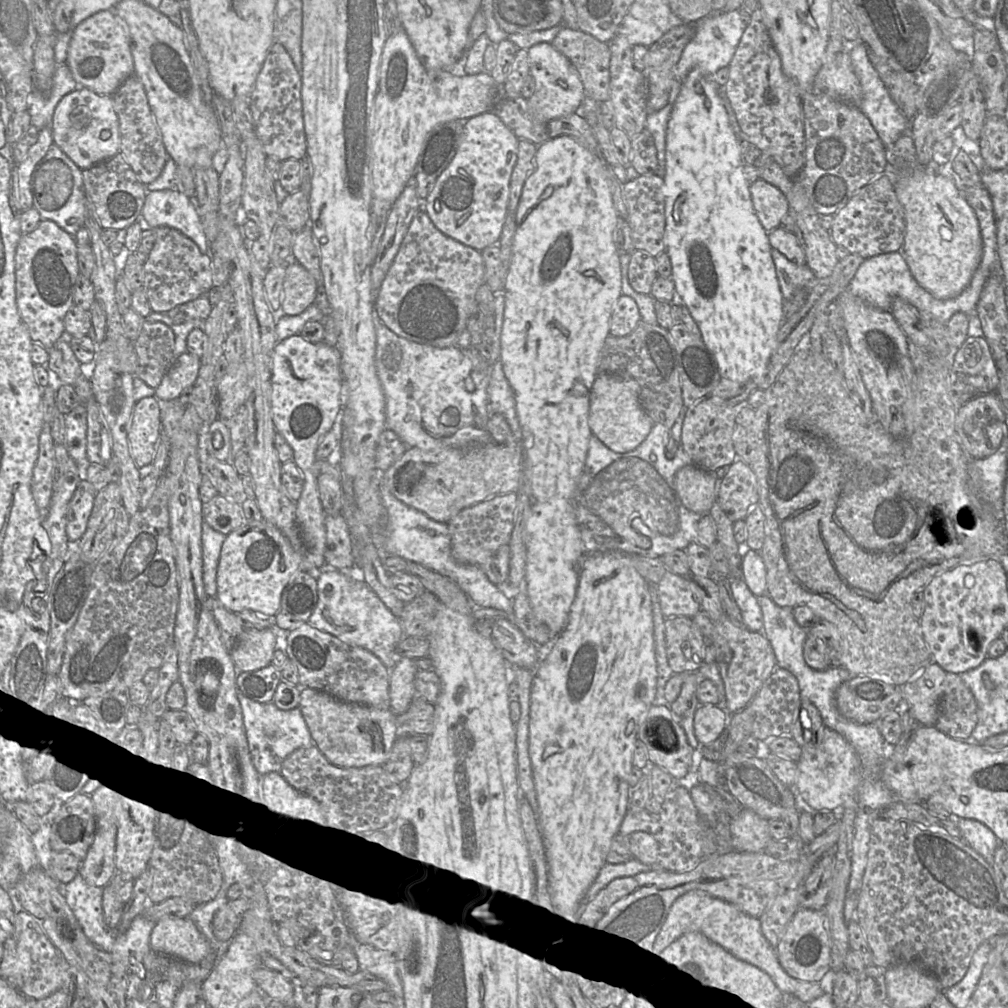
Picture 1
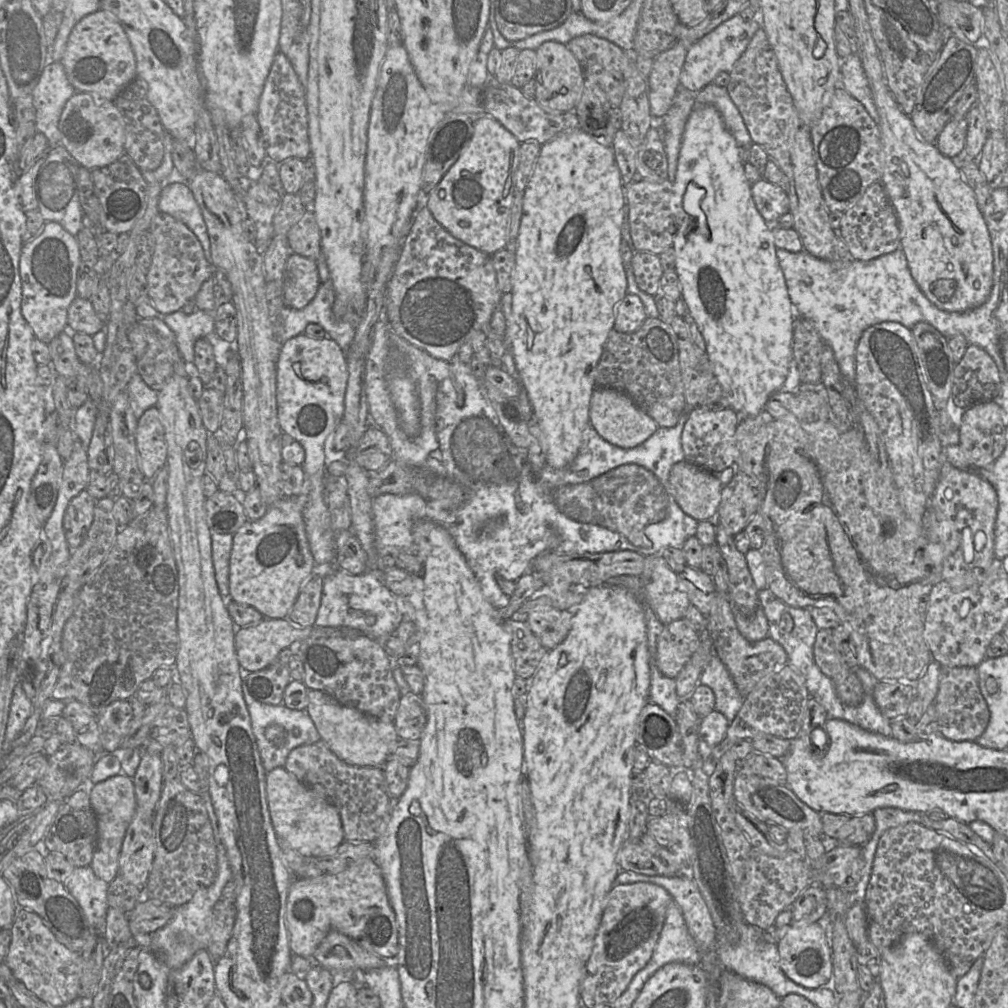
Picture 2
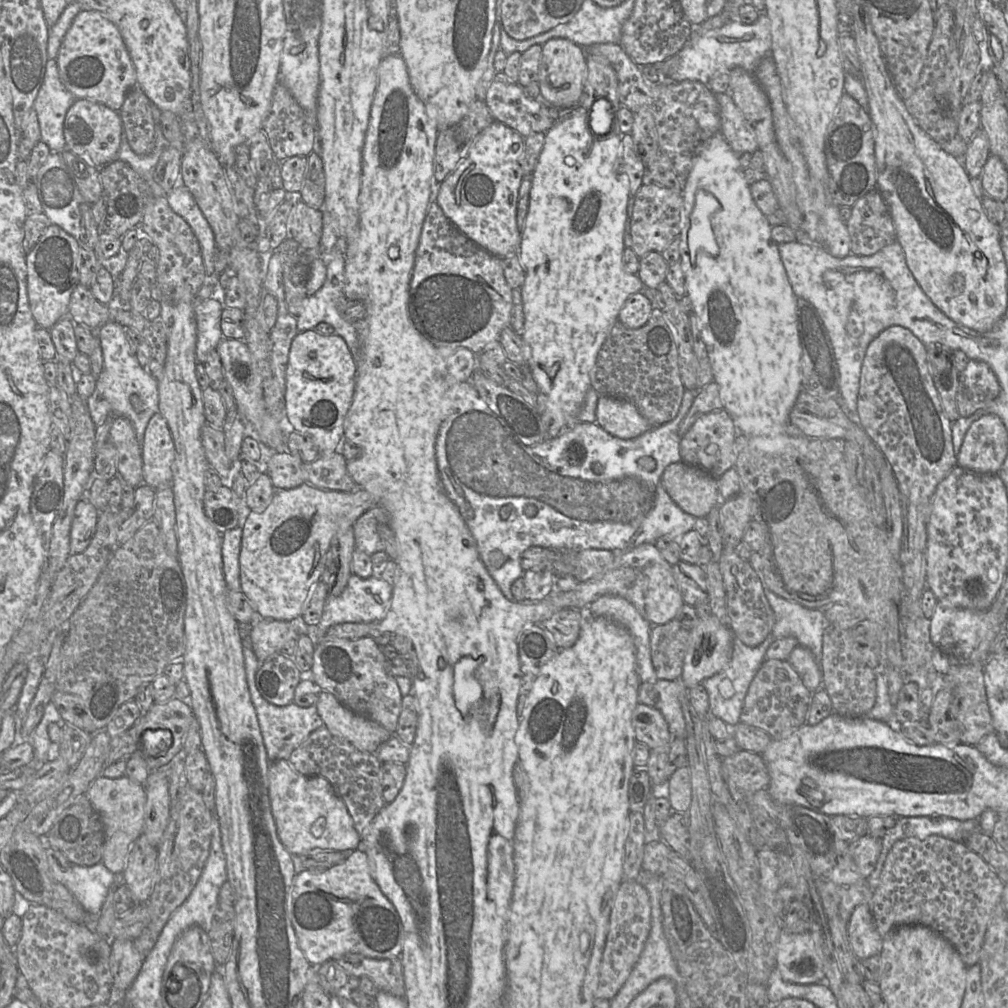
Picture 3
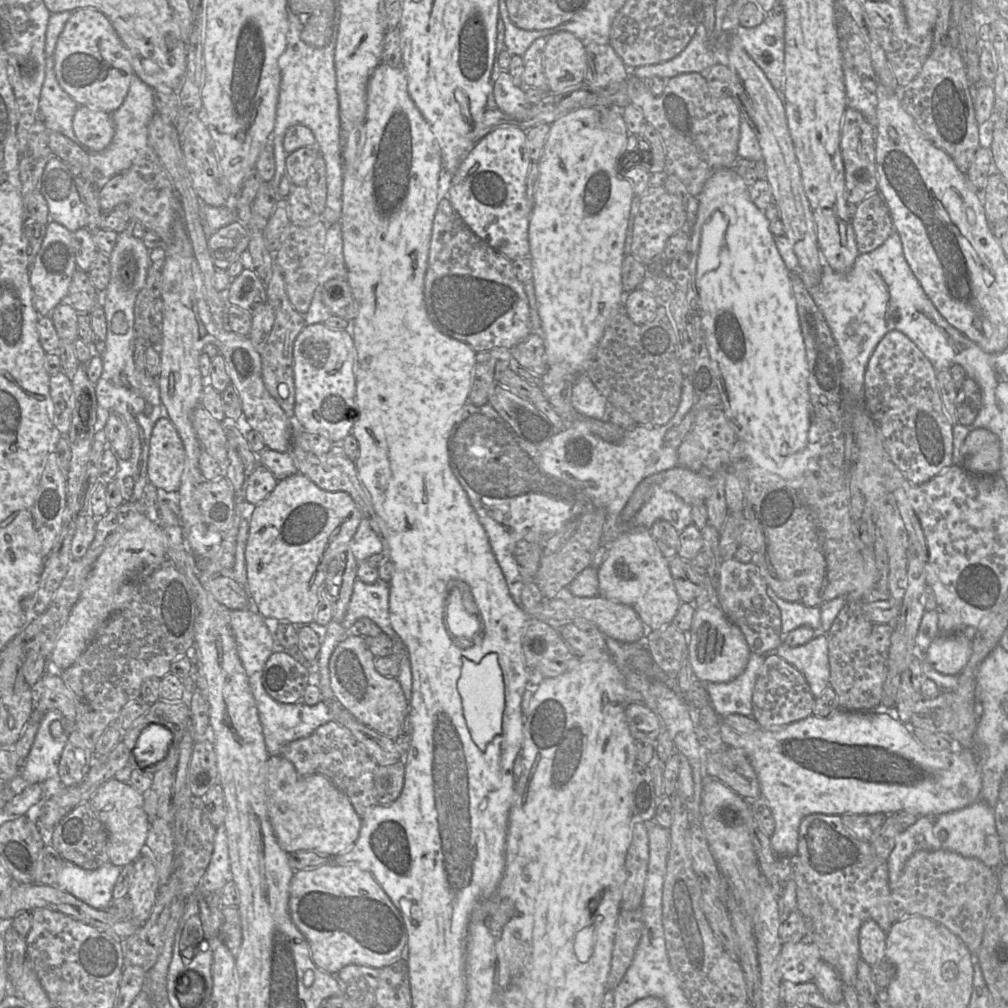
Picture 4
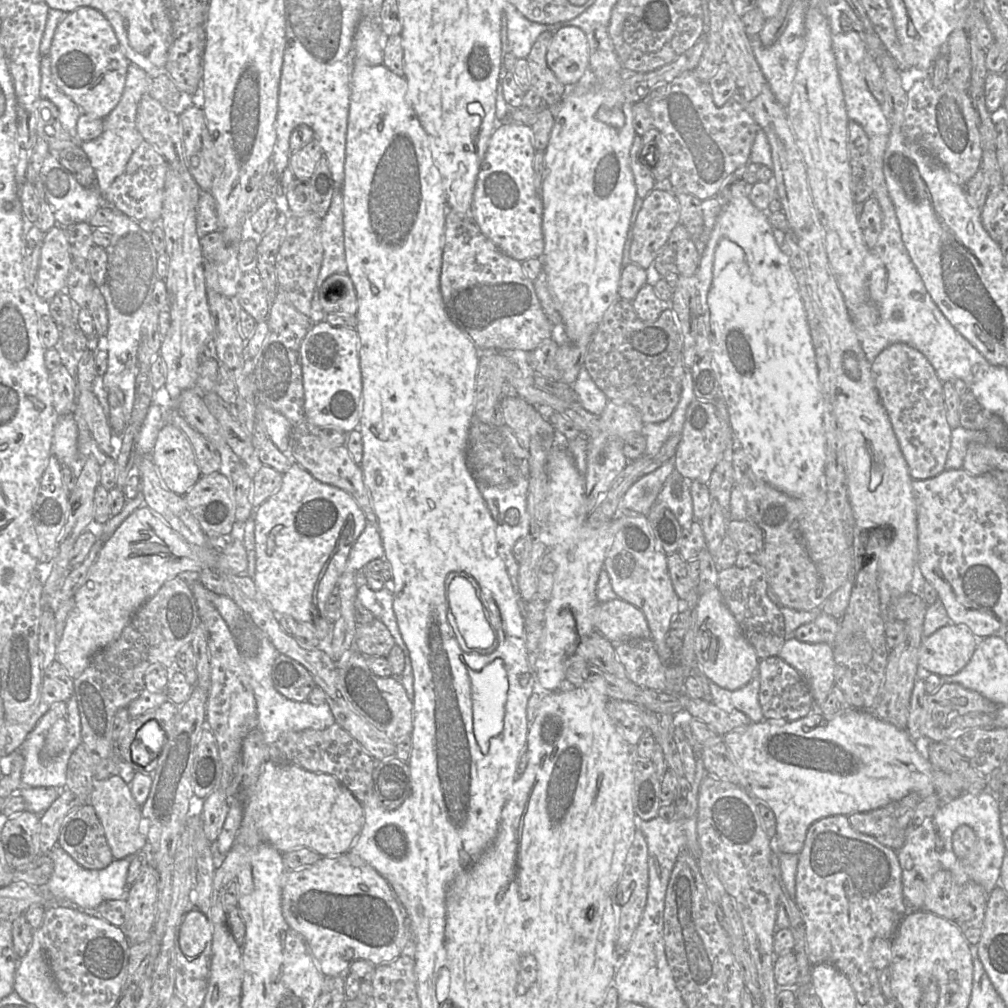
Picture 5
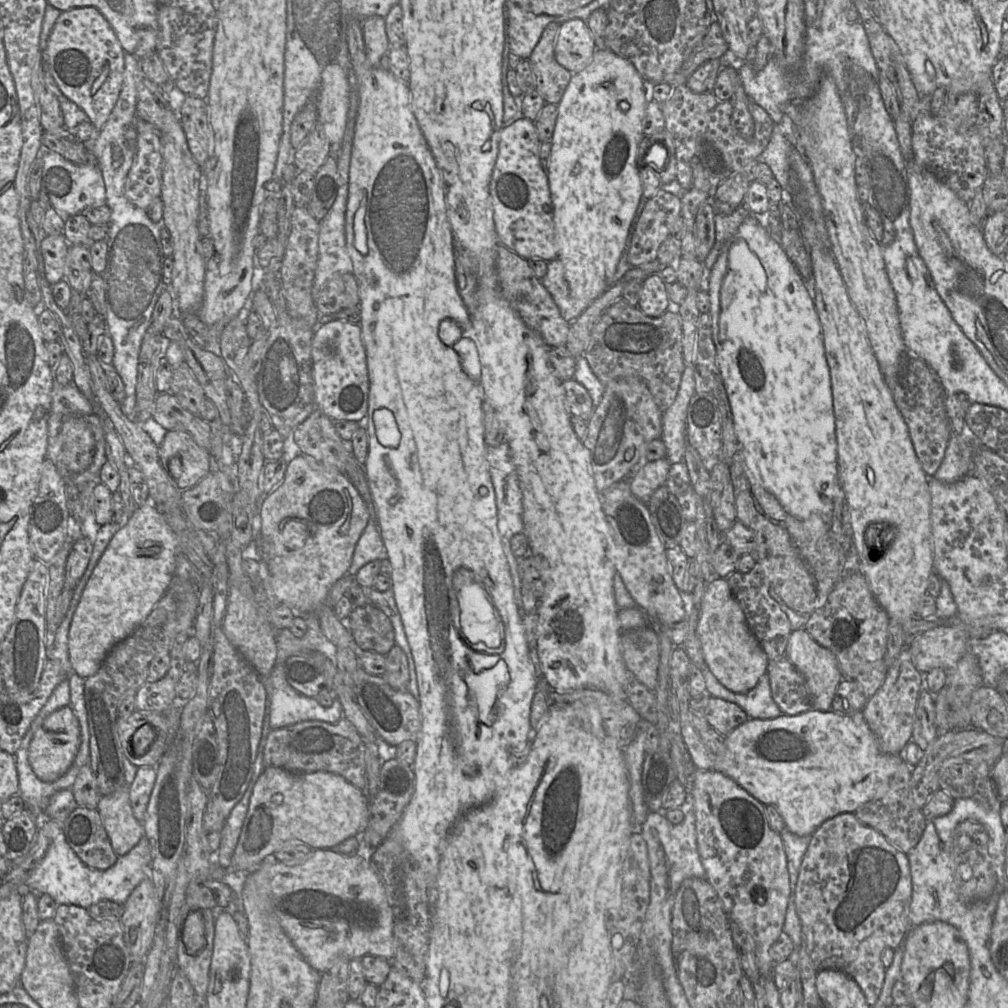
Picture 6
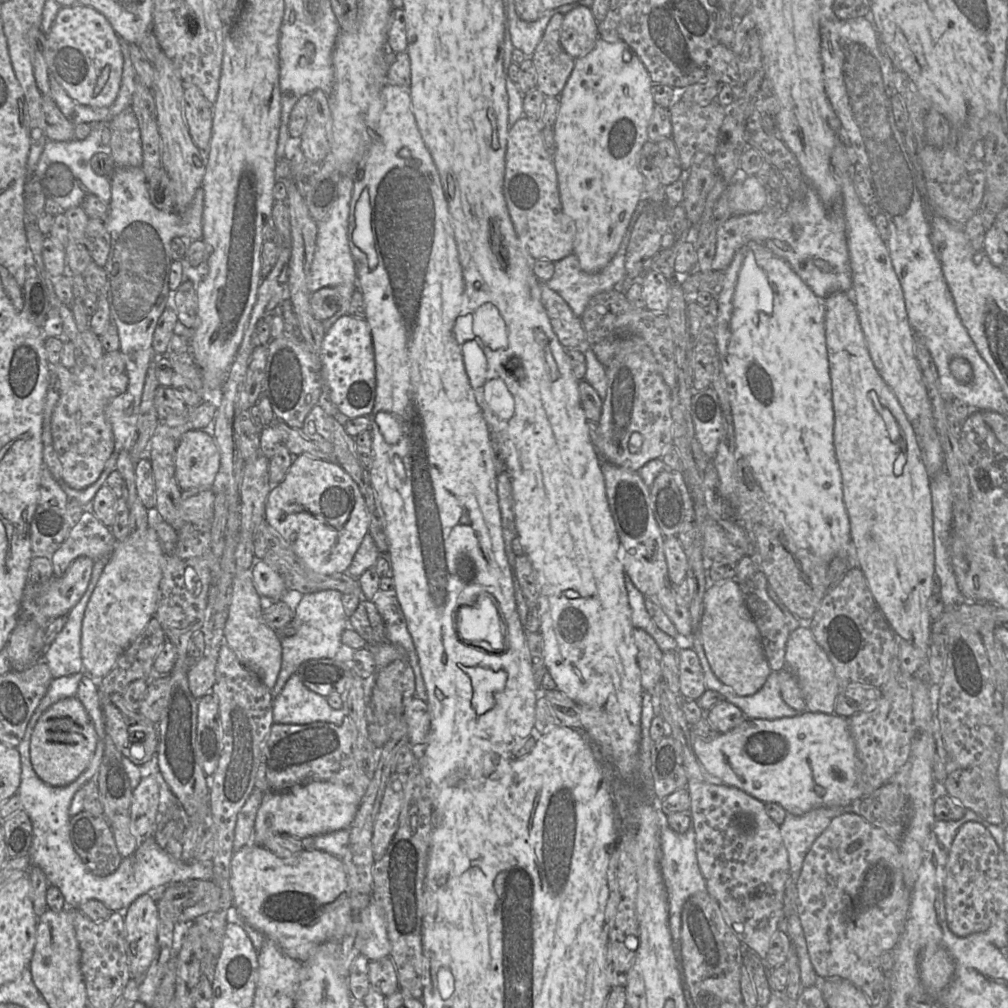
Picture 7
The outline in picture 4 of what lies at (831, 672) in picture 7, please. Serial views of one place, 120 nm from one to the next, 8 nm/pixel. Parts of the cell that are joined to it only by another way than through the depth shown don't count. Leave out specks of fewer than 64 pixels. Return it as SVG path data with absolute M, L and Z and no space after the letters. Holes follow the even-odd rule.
M817 632L804 645L791 647L783 642L775 653L794 666L805 677L814 698L829 686L830 668L826 633Z

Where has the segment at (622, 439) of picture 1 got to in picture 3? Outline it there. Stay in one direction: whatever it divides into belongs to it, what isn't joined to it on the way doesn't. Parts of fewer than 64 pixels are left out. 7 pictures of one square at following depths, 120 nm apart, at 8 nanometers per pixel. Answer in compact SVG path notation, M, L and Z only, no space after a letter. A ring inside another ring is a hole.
M601 395L596 409L596 423L620 439L636 438L652 427L629 401Z

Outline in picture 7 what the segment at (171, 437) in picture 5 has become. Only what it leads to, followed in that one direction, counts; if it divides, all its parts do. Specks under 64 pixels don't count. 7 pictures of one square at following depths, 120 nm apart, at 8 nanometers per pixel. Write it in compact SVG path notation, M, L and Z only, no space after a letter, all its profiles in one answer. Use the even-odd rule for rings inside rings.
M203 429L184 433L175 452L175 478L180 489L211 488L220 469L214 437Z

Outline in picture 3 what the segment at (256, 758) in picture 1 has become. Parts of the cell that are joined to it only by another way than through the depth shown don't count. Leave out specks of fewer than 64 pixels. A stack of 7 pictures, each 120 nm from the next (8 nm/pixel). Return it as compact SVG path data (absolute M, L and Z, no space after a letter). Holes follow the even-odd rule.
M249 625L241 626L242 629L242 645L244 656L244 667L246 673L247 684L251 696L251 701L255 707L259 727L261 730L264 746L266 748L267 757L270 762L280 759L288 760L290 754L302 742L304 742L309 735L324 725L322 718L318 714L316 705L310 707L300 707L295 703L290 703L285 706L277 706L269 703L260 694L256 686L256 673L260 667L261 662L256 657L251 641L248 637Z

